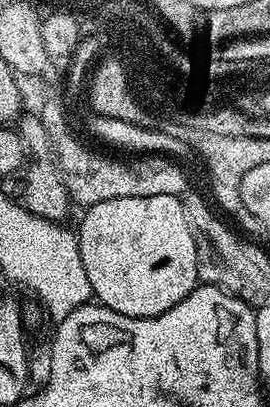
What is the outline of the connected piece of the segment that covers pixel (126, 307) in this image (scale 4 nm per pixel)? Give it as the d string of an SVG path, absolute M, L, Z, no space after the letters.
M145 196L144 198L122 198L121 200L105 200L101 204L93 204L86 207L83 223L77 229L79 251L81 252L81 264L85 268L85 276L89 276L92 295L97 299L98 305L107 306L113 312L121 312L121 316L133 316L134 318L156 318L161 312L169 312L173 304L185 300L199 282L197 272L197 252L195 251L195 231L193 222L187 219L187 210L183 207L184 199L173 196Z

